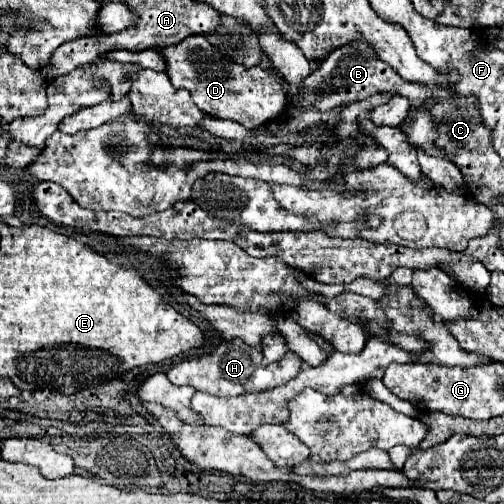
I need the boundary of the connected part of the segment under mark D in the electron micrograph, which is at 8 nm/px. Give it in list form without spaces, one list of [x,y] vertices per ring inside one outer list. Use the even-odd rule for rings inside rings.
[[[190,35],[178,45],[162,47],[160,55],[170,83],[180,89],[188,89],[194,103],[210,117],[230,119],[252,129],[276,119],[286,105],[284,79],[278,71],[268,71],[260,65],[246,69],[230,57],[220,55],[220,51],[212,51],[212,43],[208,43],[206,35]]]

